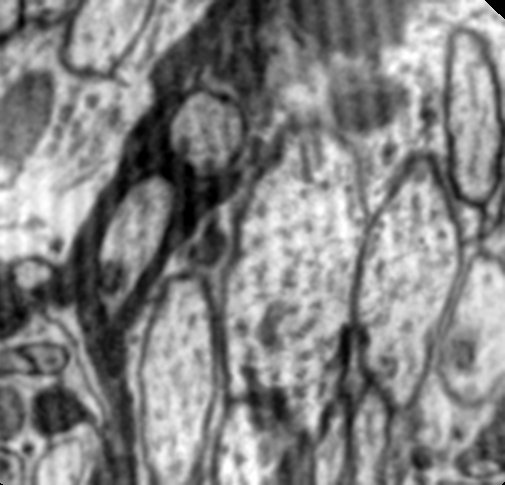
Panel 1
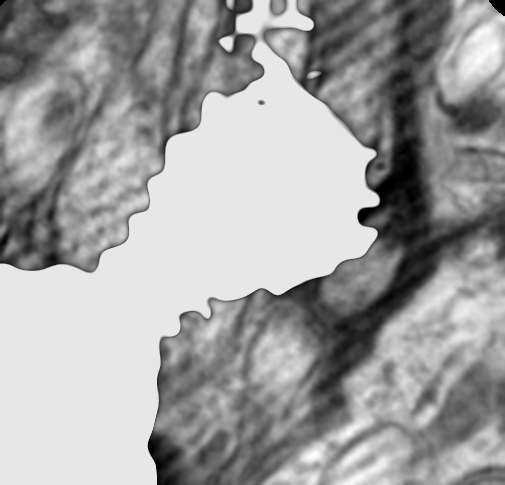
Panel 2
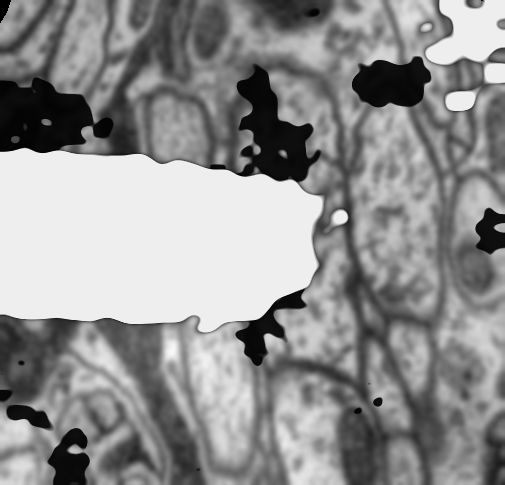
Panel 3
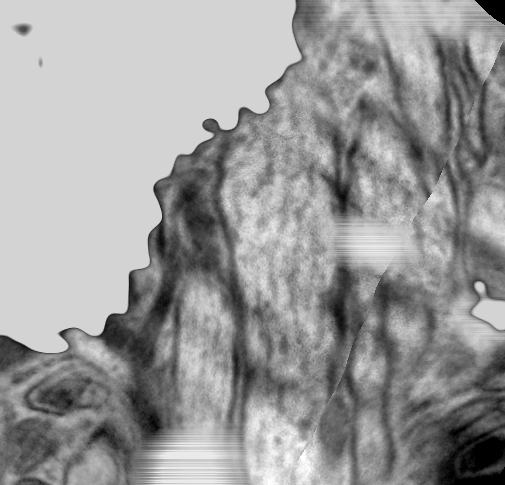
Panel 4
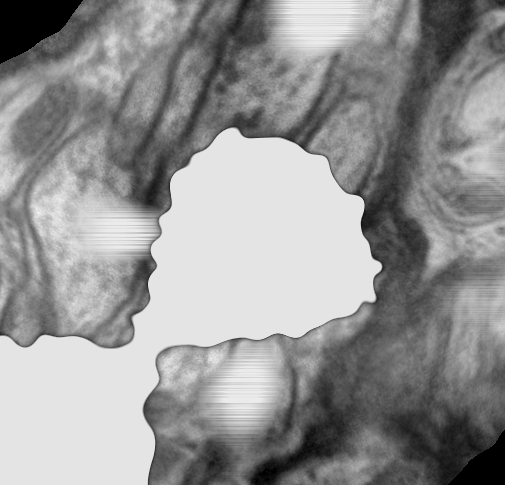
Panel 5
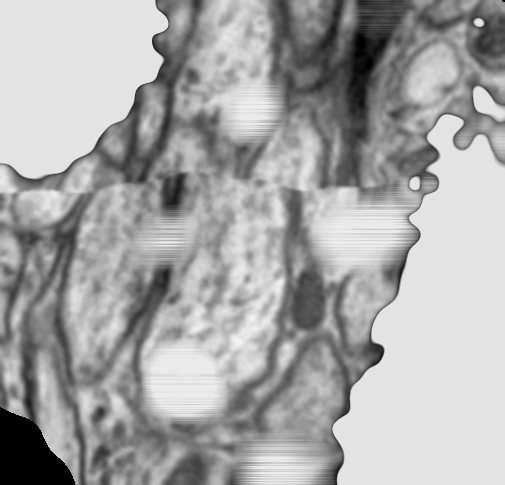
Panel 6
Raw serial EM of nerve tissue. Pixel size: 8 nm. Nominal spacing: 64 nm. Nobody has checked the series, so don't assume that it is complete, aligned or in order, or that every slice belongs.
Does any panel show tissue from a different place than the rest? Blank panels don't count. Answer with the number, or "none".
none

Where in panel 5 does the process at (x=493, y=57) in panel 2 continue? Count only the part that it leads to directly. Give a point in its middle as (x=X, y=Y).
(x=490, y=101)

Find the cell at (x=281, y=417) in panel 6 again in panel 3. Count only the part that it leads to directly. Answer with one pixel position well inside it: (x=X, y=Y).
(x=181, y=146)

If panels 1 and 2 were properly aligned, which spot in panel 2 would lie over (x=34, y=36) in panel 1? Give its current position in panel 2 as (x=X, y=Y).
(x=452, y=471)

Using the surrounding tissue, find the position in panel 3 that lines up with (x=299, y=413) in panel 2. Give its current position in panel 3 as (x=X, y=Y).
(x=142, y=101)

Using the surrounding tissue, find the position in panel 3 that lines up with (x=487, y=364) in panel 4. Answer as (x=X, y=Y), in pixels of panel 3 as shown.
(x=496, y=369)

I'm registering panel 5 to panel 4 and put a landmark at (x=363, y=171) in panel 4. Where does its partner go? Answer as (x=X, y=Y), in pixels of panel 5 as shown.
(x=116, y=281)

